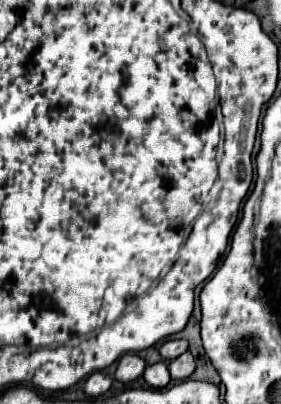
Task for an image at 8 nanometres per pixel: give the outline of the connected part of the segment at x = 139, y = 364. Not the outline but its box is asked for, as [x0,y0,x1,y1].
[116,354,146,382]

